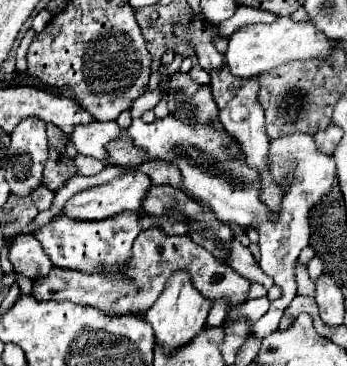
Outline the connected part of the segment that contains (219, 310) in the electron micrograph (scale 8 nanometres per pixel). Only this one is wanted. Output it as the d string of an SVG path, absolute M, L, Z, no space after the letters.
M219 299L219 301L215 301L215 305L211 307L211 311L209 311L209 317L207 317L207 327L219 327L219 325L223 325L223 321L225 321L225 309L227 309L227 301L225 299Z

